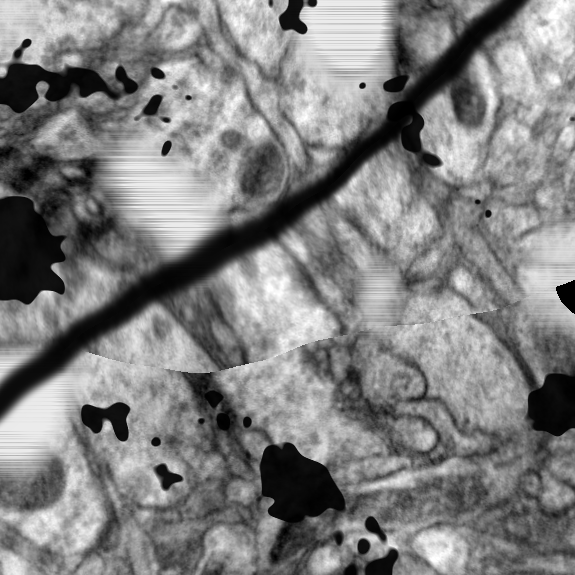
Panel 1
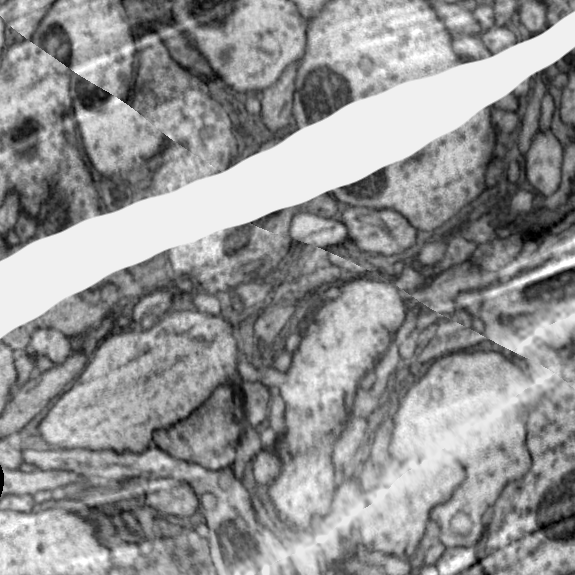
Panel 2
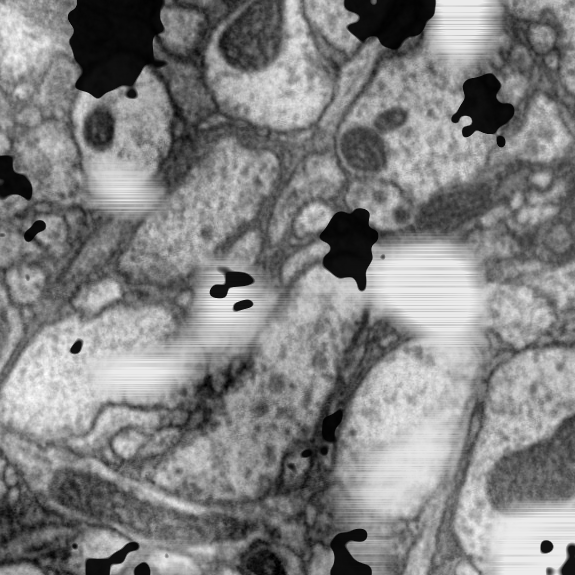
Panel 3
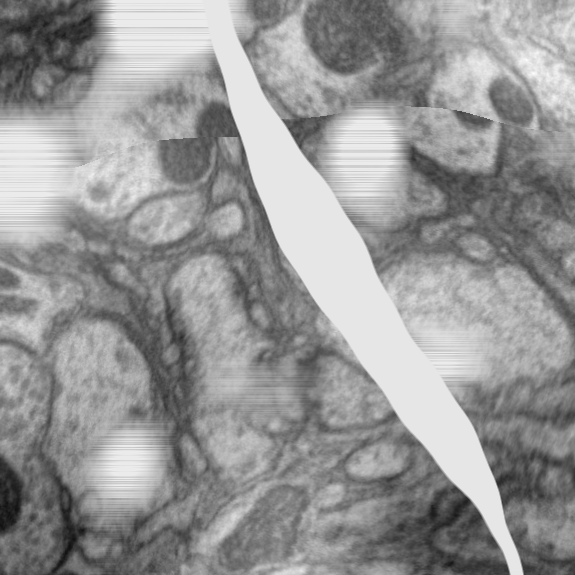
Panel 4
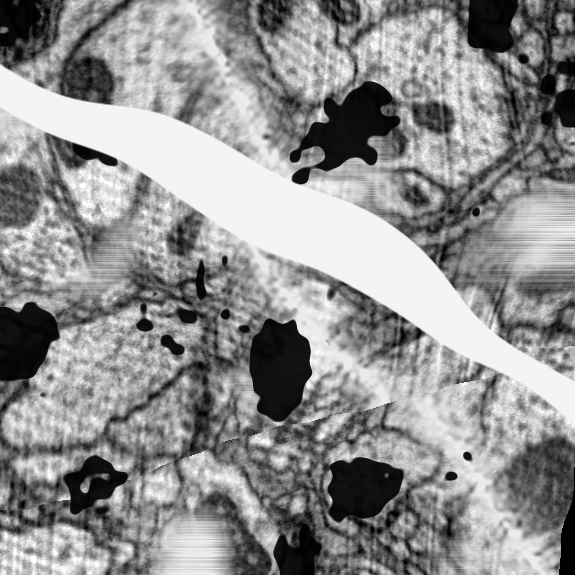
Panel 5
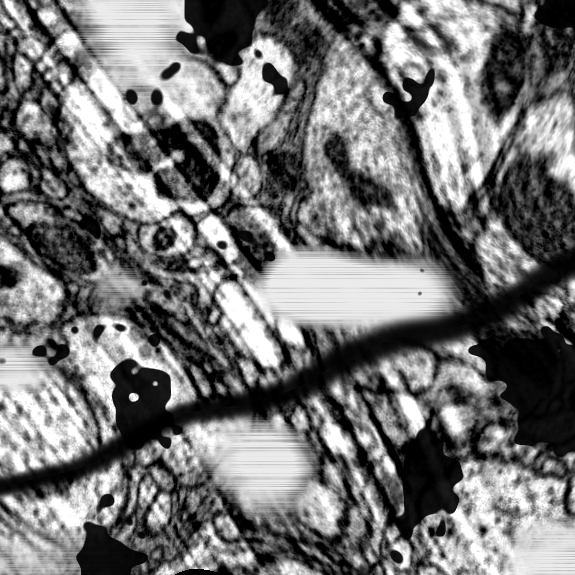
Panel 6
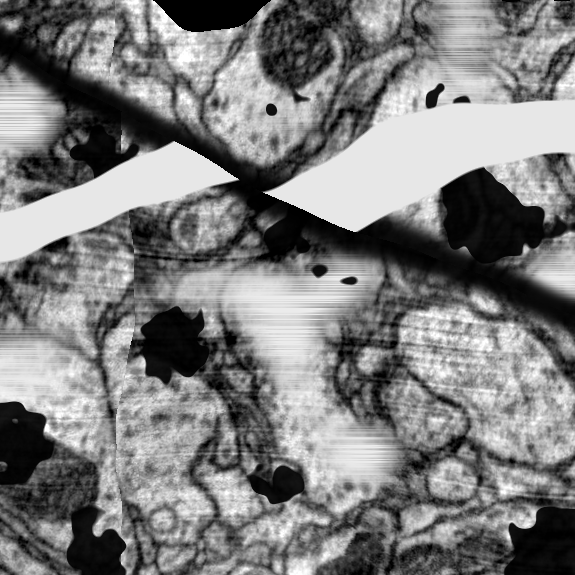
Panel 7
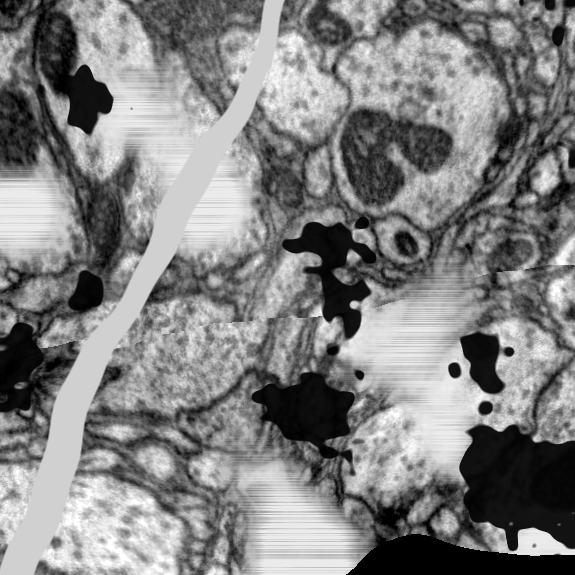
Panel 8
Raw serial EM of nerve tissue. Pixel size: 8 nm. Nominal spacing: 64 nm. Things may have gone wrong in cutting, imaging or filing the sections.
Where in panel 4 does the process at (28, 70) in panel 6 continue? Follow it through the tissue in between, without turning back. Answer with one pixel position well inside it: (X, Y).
(44, 78)

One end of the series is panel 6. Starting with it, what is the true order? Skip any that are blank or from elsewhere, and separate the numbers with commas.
6, 8, 5, 2, 4, 7, 1, 3

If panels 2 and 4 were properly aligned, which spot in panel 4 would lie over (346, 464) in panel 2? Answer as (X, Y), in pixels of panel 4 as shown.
(185, 416)

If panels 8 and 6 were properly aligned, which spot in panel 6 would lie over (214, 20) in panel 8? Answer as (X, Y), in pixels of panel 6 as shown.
(322, 1)

